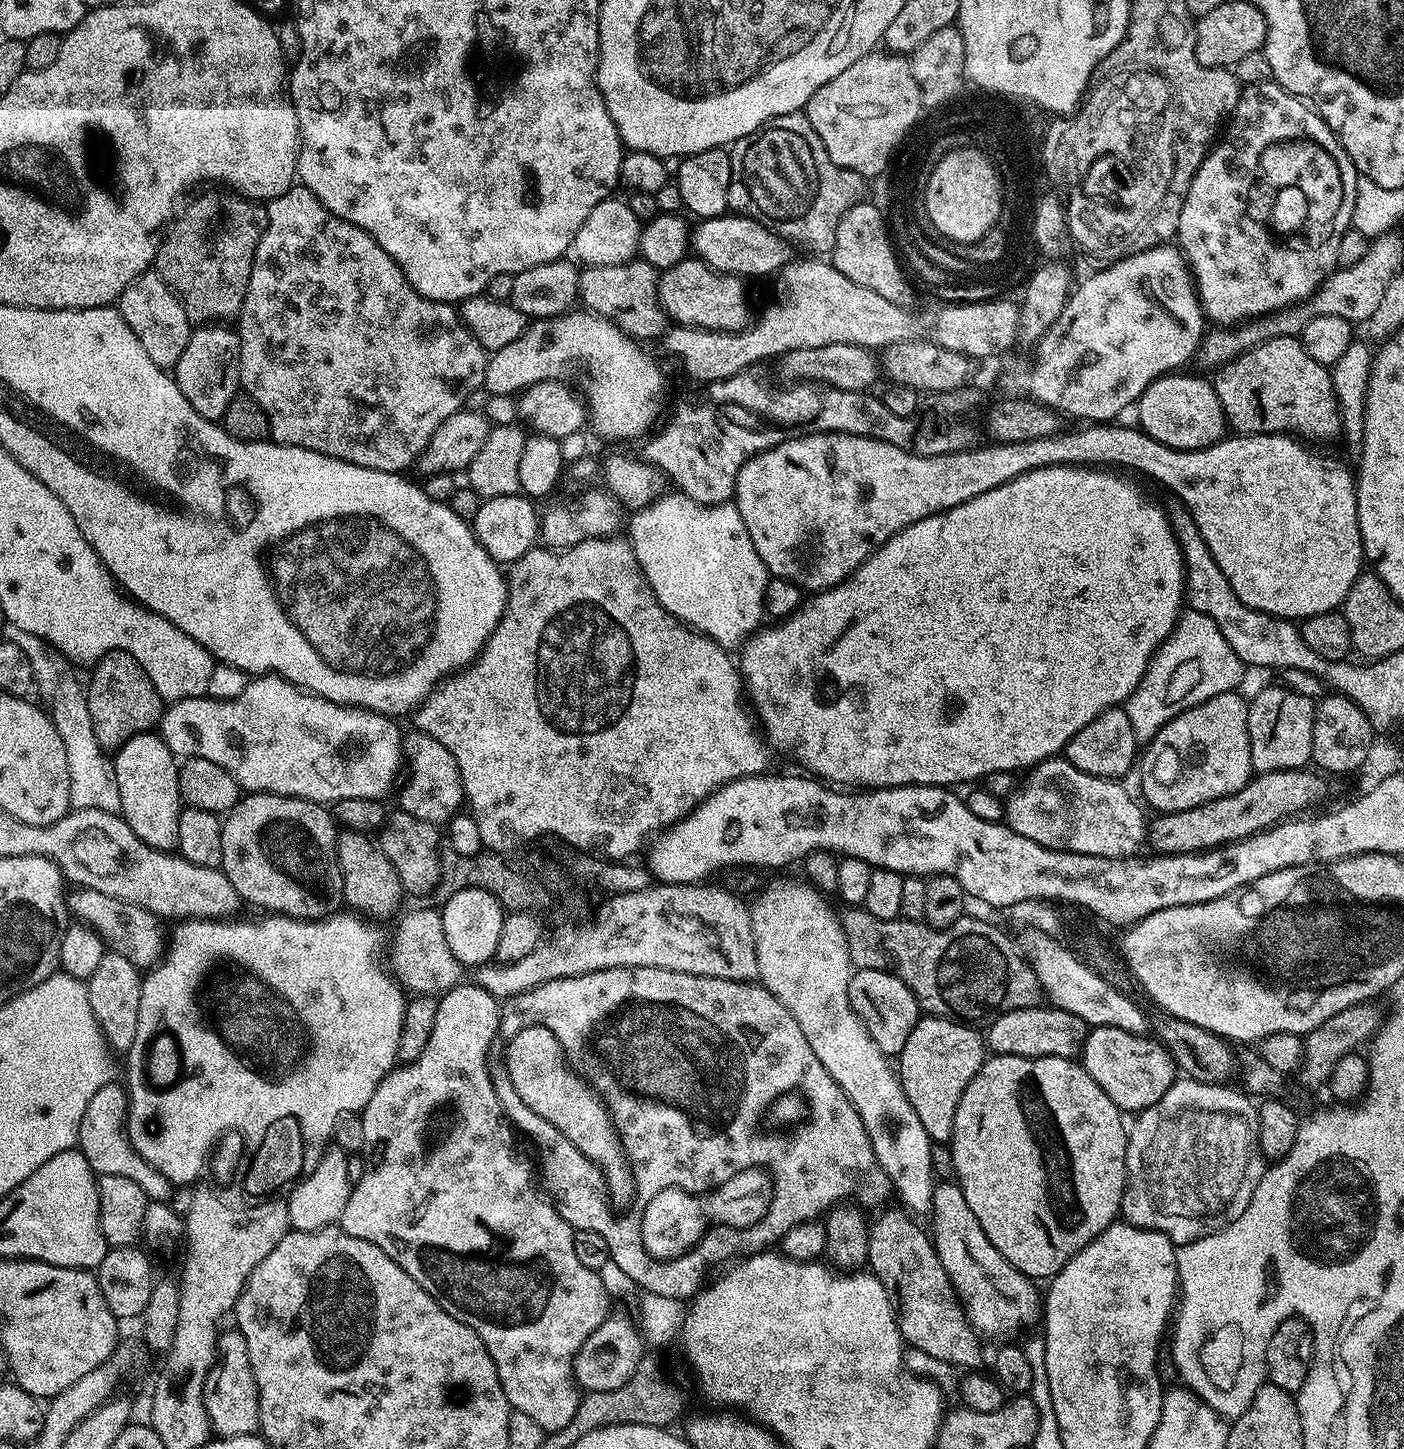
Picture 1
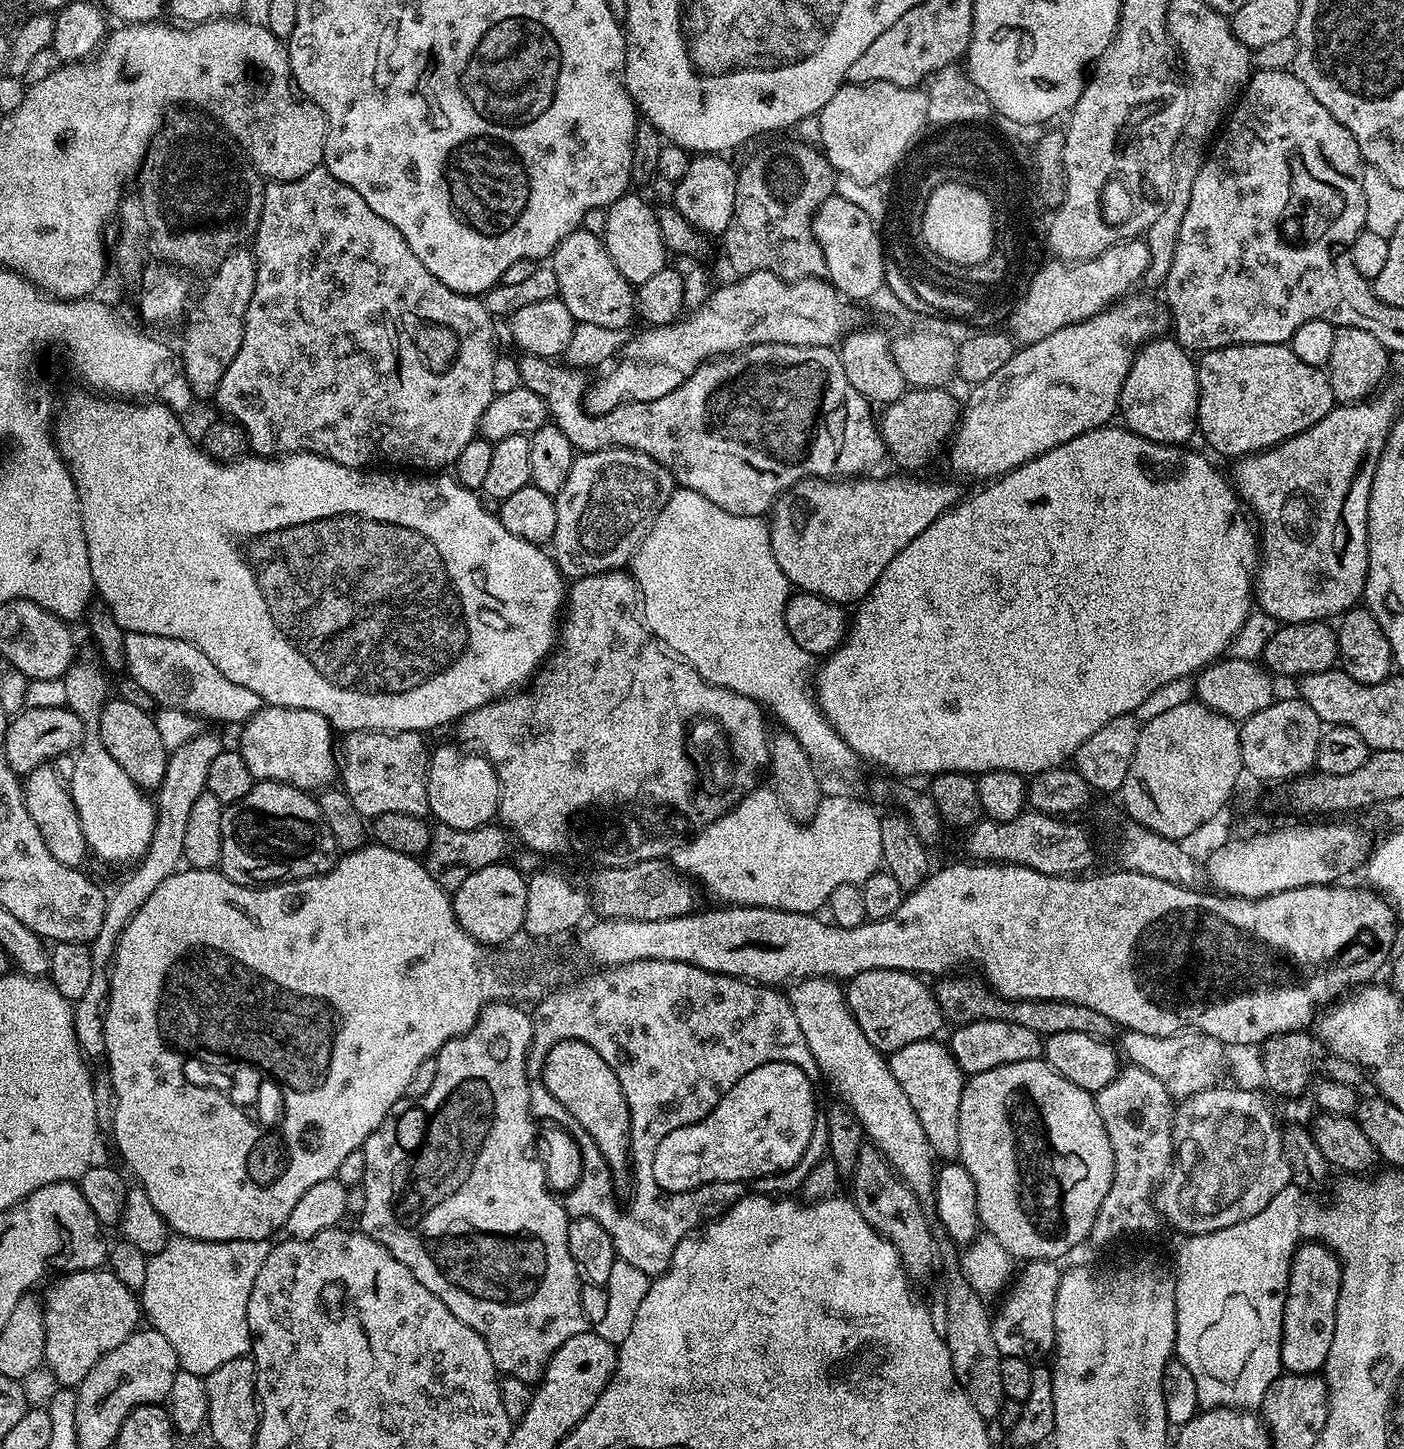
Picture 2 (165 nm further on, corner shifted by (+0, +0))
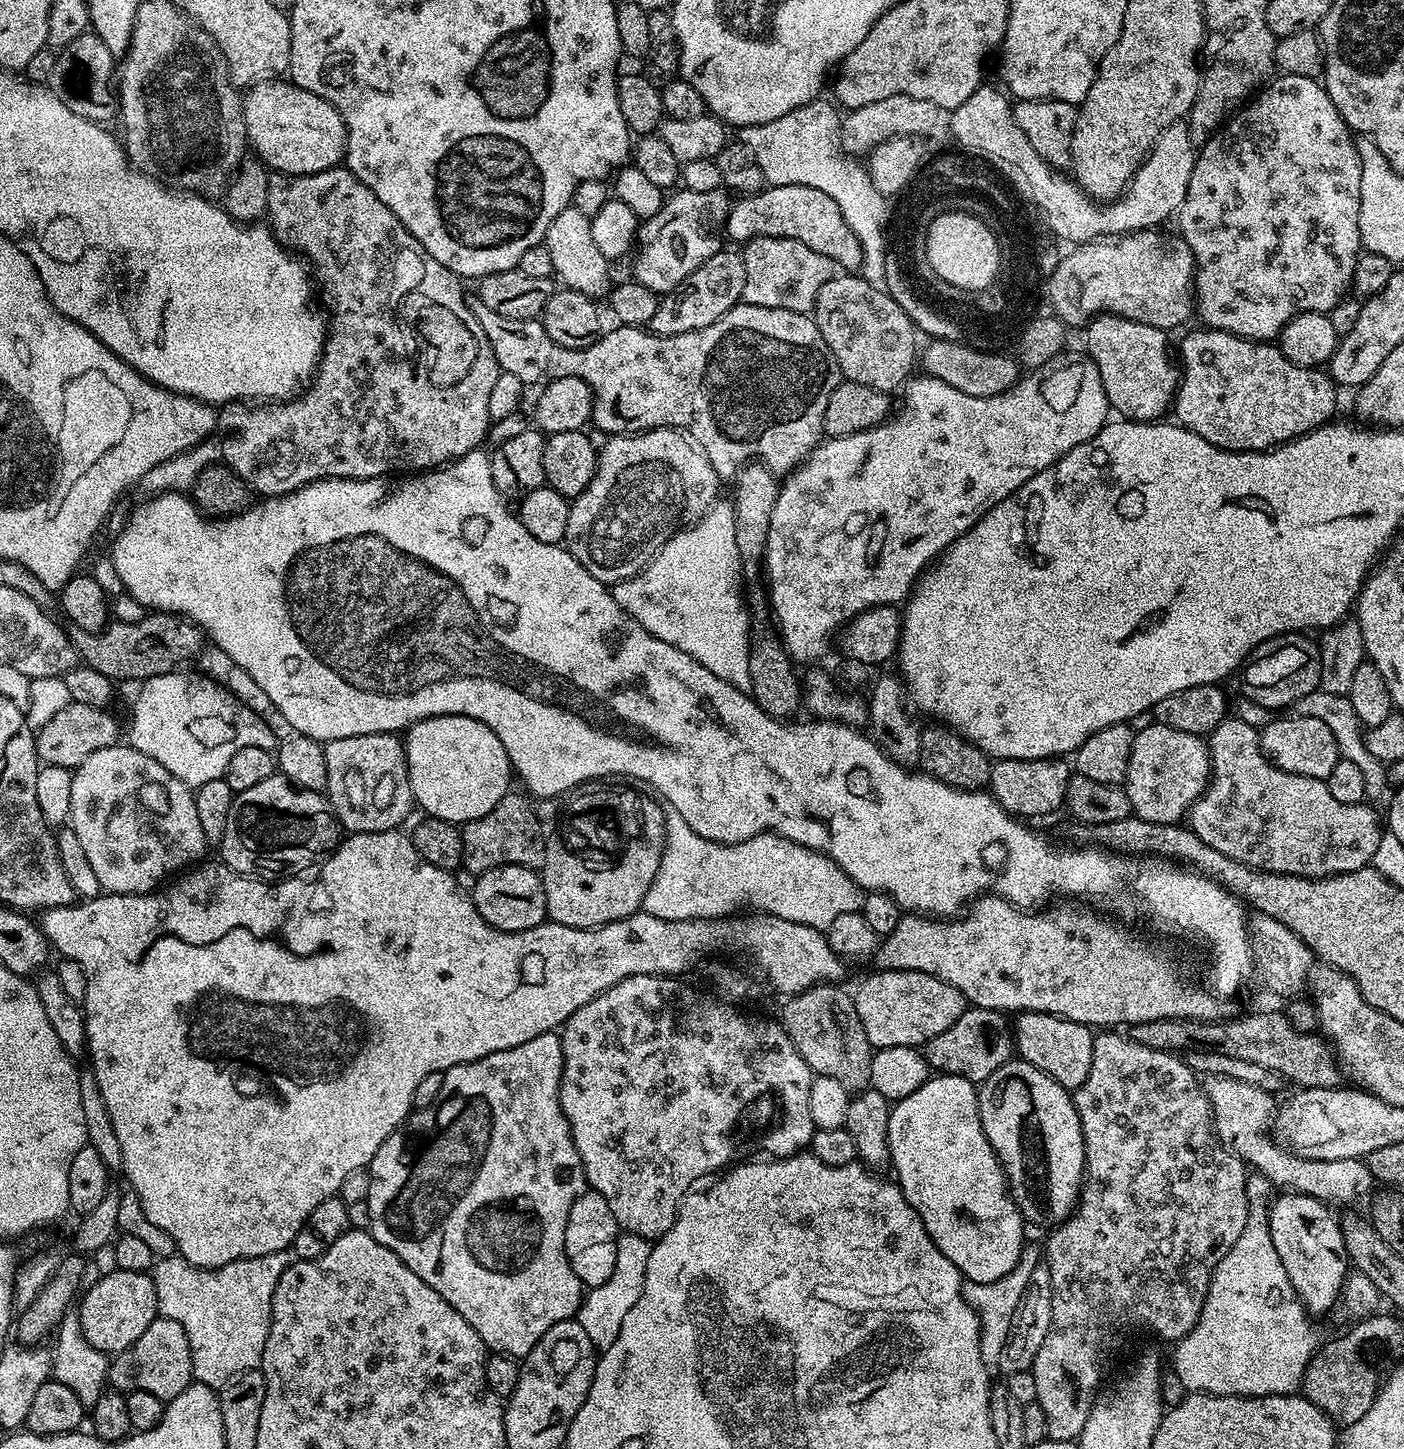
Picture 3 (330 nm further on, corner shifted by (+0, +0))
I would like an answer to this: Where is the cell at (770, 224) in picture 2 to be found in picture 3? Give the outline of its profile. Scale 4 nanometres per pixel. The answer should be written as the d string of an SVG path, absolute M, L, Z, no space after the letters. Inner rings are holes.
M756 236L743 245L746 286L742 286L743 303L776 308L780 312L808 312L816 307L816 295L834 275L830 258L802 246L802 242L781 236Z

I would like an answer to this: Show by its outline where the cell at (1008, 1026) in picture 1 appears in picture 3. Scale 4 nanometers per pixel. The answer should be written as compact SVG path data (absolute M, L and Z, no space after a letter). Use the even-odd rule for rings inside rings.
M965 1007L962 1018L950 1026L950 1030L942 1030L938 1038L930 1038L923 1045L924 1059L928 1061L929 1069L940 1074L961 1076L973 1082L983 1082L990 1078L998 1066L1002 1066L1014 1056L1014 1037L1010 1024L1001 1013L990 1008Z

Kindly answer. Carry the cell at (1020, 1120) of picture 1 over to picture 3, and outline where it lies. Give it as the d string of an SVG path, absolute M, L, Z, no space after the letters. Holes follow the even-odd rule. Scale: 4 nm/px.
M1013 1058L998 1066L998 1070L979 1085L978 1095L982 1130L1002 1166L1008 1180L1008 1191L1020 1215L1029 1225L1061 1224L1071 1216L1080 1199L1080 1185L1084 1183L1084 1135L1073 1093L1025 1060Z

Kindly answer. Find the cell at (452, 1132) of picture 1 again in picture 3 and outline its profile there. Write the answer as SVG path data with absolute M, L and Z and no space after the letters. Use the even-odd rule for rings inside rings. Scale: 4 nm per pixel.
M556 1032L538 1034L538 1038L522 1042L522 1046L498 1050L498 1054L478 1058L469 1064L455 1064L444 1073L442 1090L438 1090L436 1101L429 1108L413 1111L396 1132L386 1138L386 1142L378 1146L378 1154L374 1154L367 1167L370 1178L367 1203L372 1224L370 1231L374 1239L382 1242L382 1246L394 1250L394 1254L398 1254L398 1258L402 1258L402 1262L406 1262L406 1266L410 1266L410 1270L414 1270L414 1274L418 1274L418 1278L426 1282L426 1286L446 1298L446 1302L450 1302L450 1306L454 1306L454 1310L458 1310L458 1314L462 1314L462 1318L466 1318L466 1322L474 1326L485 1349L501 1356L528 1356L542 1338L542 1334L550 1330L550 1326L575 1317L585 1294L585 1289L567 1260L563 1244L567 1215L575 1199L586 1190L582 1158L574 1146L572 1131L560 1105L560 1079L563 1073L562 1042Z

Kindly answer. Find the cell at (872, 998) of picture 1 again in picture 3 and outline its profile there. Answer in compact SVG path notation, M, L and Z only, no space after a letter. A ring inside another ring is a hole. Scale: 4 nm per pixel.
M883 970L873 971L873 976L868 976L861 982L857 988L854 988L854 999L856 1001L856 1013L862 1022L862 1030L866 1030L866 1038L871 1042L873 1049L879 1050L889 1048L890 1046L906 1046L907 1048L920 1048L928 1043L930 1038L938 1038L938 1034L942 1034L942 1030L950 1030L950 1026L954 1026L954 1022L958 1022L958 1018L962 1018L966 1007L964 995L954 986L950 986L950 982L942 982L942 978L934 978L930 974L922 974L914 970Z

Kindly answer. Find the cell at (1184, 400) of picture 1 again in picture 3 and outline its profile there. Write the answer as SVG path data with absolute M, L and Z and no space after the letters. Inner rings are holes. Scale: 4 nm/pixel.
M1101 314L1092 317L1083 332L1085 338L1088 339L1087 355L1091 356L1098 366L1098 374L1102 378L1102 390L1106 390L1106 398L1113 413L1119 414L1126 420L1156 422L1163 417L1160 415L1167 408L1169 411L1173 407L1181 373L1174 363L1173 353L1172 356L1168 353L1169 333L1165 329L1135 324L1133 320L1125 316Z

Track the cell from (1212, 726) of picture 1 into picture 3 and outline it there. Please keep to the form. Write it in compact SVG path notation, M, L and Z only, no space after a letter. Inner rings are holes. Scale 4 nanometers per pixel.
M1154 722L1150 730L1133 735L1130 766L1122 787L1130 798L1133 813L1140 820L1180 824L1187 817L1192 804L1208 787L1211 774L1212 759L1205 737Z

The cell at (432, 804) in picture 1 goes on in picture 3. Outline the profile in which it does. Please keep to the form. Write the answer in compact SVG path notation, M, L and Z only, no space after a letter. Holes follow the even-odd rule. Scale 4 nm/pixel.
M379 732L378 734L358 734L354 738L338 738L330 740L324 744L326 754L326 799L332 805L332 812L340 822L341 829L345 833L355 834L357 832L391 832L401 827L400 823L411 814L414 809L412 791L410 790L410 778L408 777L408 767L404 757L404 745L399 735L391 732Z

